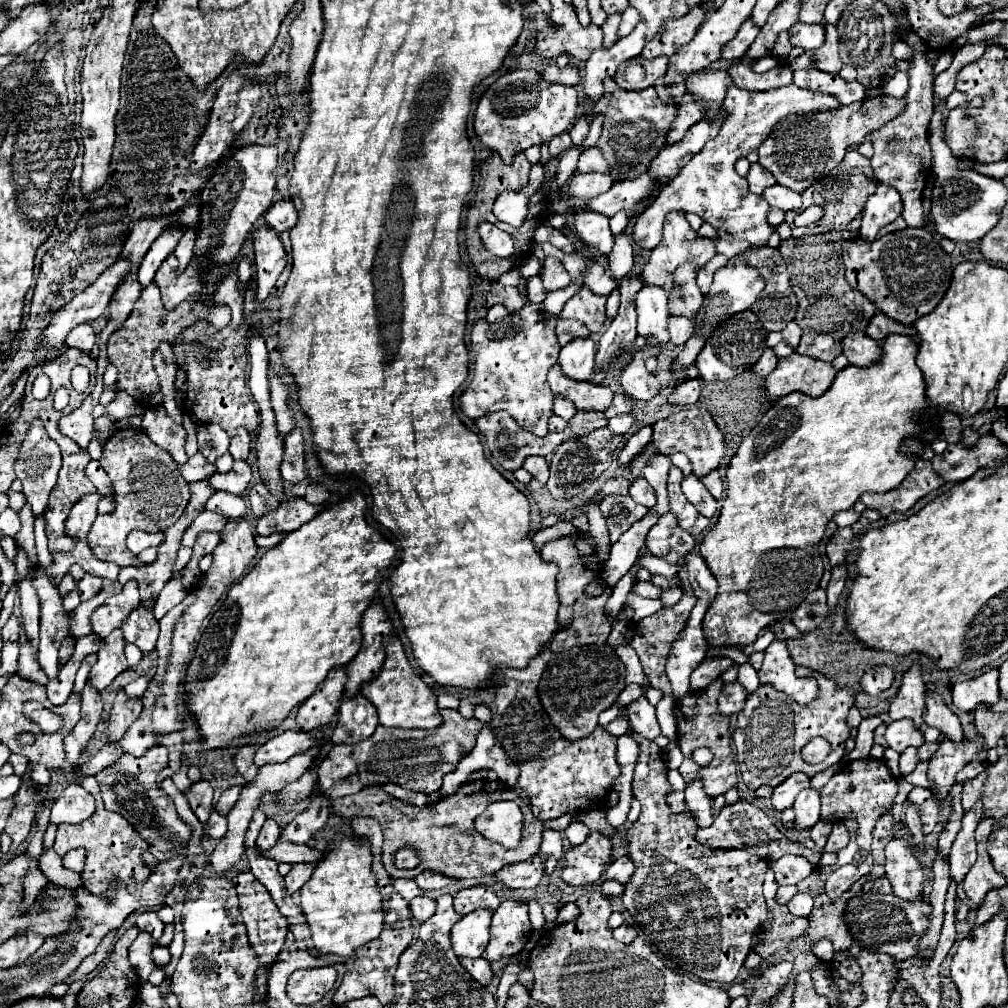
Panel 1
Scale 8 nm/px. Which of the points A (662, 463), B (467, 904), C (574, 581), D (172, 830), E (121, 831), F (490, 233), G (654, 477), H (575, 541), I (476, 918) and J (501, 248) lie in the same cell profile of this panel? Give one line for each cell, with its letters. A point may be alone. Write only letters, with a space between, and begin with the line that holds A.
A G
B
C H
D
E
F J
I

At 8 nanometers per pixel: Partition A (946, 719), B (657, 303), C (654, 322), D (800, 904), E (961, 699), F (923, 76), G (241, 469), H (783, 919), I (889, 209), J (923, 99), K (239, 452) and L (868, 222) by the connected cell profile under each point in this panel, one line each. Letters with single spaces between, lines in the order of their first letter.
A
B C
D
E
F J
G
H
I L
K

